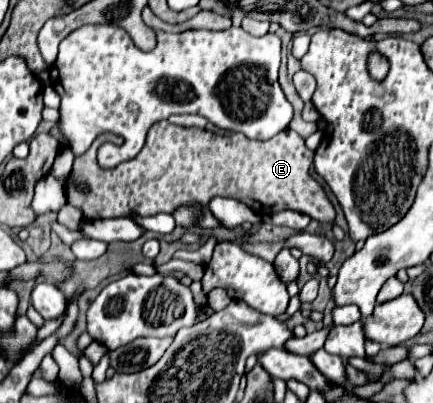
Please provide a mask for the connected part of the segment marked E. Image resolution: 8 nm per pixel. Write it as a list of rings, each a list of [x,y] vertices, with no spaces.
[[[162,120],[162,122],[156,122],[148,130],[146,144],[138,152],[136,158],[126,160],[126,162],[122,162],[110,170],[102,170],[96,162],[96,150],[102,142],[114,142],[120,146],[122,138],[116,134],[104,132],[92,142],[92,146],[80,158],[74,160],[74,174],[72,176],[80,182],[90,184],[90,192],[76,192],[72,188],[68,192],[68,202],[74,204],[76,208],[80,208],[86,220],[124,218],[124,216],[130,216],[132,212],[138,212],[140,216],[152,216],[158,212],[172,214],[176,210],[176,206],[180,206],[180,202],[200,202],[204,206],[204,214],[200,218],[200,228],[216,228],[218,222],[214,220],[214,216],[210,214],[210,210],[206,206],[208,206],[210,198],[226,196],[226,198],[234,198],[234,200],[244,202],[246,206],[250,206],[260,216],[292,208],[292,210],[308,214],[310,218],[314,218],[318,222],[326,222],[326,224],[334,222],[334,206],[326,198],[322,186],[310,176],[314,152],[308,150],[304,144],[304,138],[298,136],[290,128],[282,130],[280,134],[272,136],[266,142],[260,142],[260,140],[248,140],[242,134],[220,136],[220,134],[212,134],[208,130],[182,128],[182,126],[174,126],[166,120]]]

